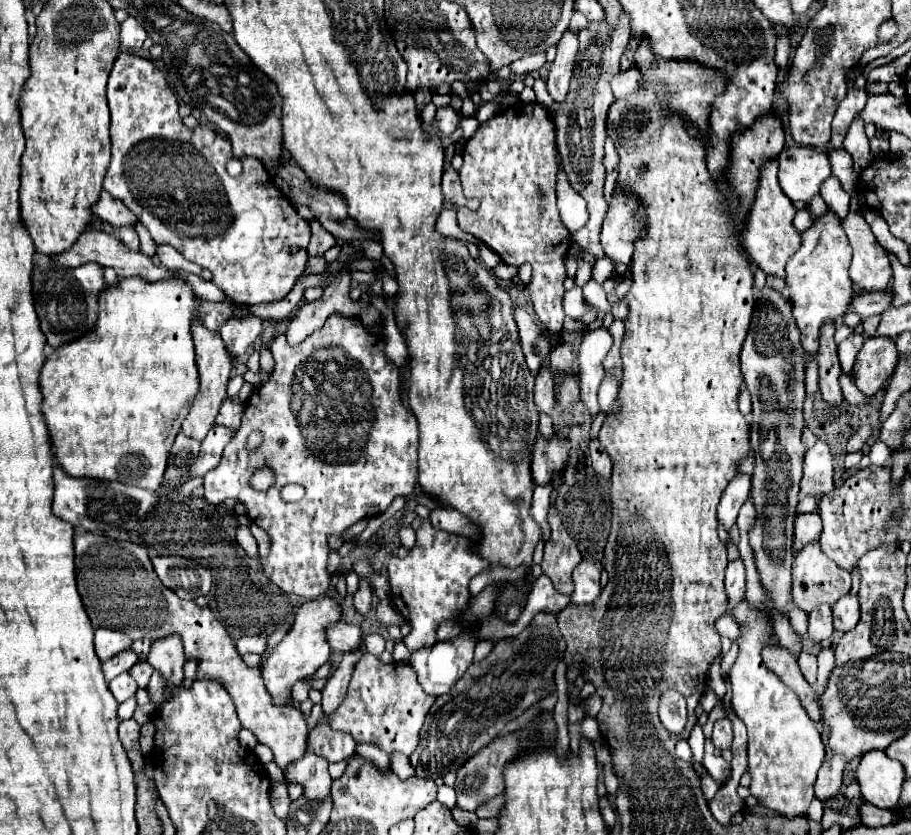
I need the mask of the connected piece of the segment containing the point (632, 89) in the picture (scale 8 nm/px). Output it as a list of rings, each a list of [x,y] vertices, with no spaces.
[[[629,69],[629,71],[621,71],[615,79],[613,79],[613,93],[615,99],[625,99],[629,95],[637,95],[641,91],[641,81],[643,75],[639,69]]]

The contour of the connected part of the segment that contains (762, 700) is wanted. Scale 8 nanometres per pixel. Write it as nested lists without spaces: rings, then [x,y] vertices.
[[[745,599],[731,609],[731,615],[741,629],[741,637],[737,641],[739,655],[729,673],[733,689],[731,705],[749,733],[751,795],[757,797],[761,805],[785,817],[803,815],[813,799],[813,783],[825,759],[821,733],[801,707],[797,695],[793,695],[793,691],[785,687],[785,683],[767,669],[761,659],[761,649],[773,639],[771,617],[761,615],[761,611]]]

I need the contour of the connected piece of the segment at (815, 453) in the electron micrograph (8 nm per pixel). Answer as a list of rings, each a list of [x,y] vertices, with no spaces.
[[[817,441],[813,449],[805,453],[803,461],[803,479],[801,479],[801,495],[813,495],[817,499],[833,493],[833,459],[829,453],[829,445]]]

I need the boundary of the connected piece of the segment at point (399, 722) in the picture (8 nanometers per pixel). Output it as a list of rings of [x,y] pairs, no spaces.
[[[365,653],[353,671],[345,699],[331,715],[321,715],[321,721],[333,731],[349,733],[355,743],[371,743],[387,755],[403,753],[409,757],[419,743],[419,731],[433,703],[435,695],[423,691],[409,663],[383,663]]]

